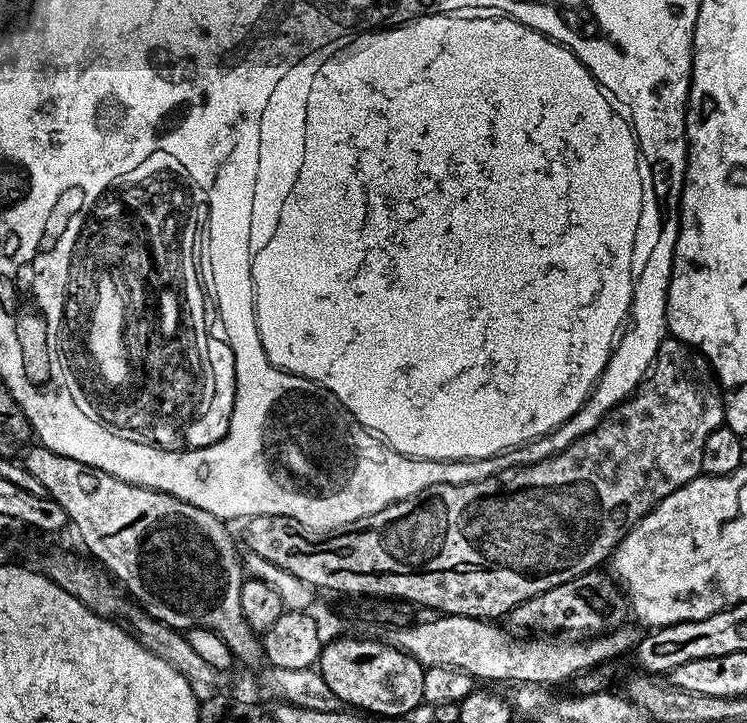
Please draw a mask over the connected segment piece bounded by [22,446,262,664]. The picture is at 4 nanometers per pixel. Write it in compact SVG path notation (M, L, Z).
M43 446L35 447L29 447L23 453L23 468L38 478L51 500L66 510L69 525L73 529L76 527L81 542L88 547L87 555L131 599L151 616L174 629L209 628L218 634L218 638L222 638L222 642L226 642L226 646L230 646L237 661L256 664L262 660L261 637L247 624L242 614L241 593L245 577L225 521L214 514L206 514L206 510L198 510L198 506L190 506L190 502L182 502L182 498L122 482L122 478L114 478L114 474L106 474L106 470L86 466L86 462L74 462L74 458L66 458Z

